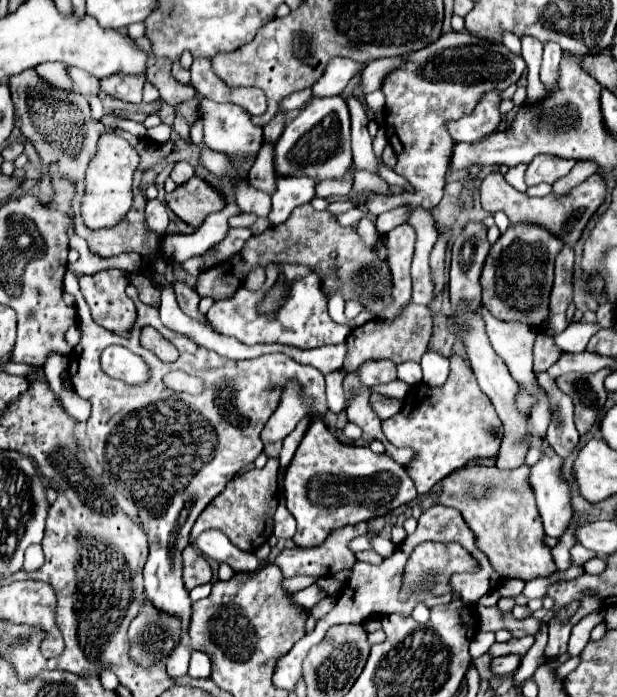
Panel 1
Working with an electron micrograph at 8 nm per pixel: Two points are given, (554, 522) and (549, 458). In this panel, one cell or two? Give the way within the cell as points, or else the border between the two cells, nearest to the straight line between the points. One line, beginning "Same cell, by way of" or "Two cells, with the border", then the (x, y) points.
Same cell, by way of (554, 491)

